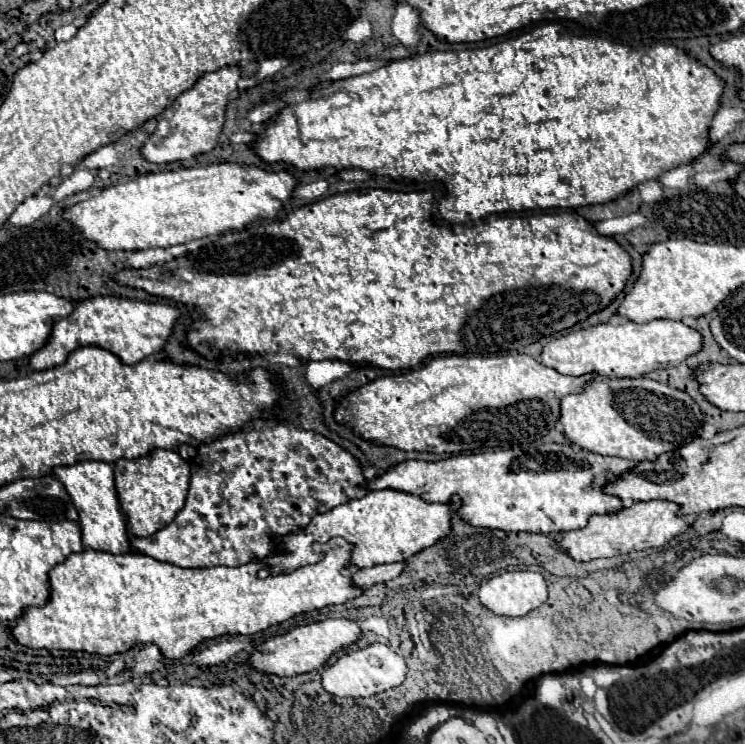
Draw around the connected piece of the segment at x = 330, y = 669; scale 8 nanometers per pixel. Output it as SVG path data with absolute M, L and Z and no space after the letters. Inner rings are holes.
M374 642L366 648L342 654L340 658L336 658L334 664L326 666L322 672L322 686L326 692L340 696L340 698L346 698L346 696L352 696L352 698L362 696L364 698L364 696L372 696L372 694L378 694L382 690L402 684L404 676L406 676L404 658L398 656L390 646Z

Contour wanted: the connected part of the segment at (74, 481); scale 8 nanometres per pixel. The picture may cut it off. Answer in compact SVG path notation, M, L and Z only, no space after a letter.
M100 460L76 462L72 466L58 466L52 476L68 490L72 504L80 516L80 530L84 546L110 554L130 552L130 534L126 532L126 520L120 512L116 488L114 488L114 464Z

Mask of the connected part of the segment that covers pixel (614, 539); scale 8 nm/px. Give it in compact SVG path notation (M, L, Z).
M650 500L650 502L634 502L616 514L592 514L588 526L580 530L560 532L560 538L554 540L556 548L568 554L576 562L588 562L594 558L618 556L646 548L664 546L676 534L682 534L688 524L678 516L678 506L664 500Z

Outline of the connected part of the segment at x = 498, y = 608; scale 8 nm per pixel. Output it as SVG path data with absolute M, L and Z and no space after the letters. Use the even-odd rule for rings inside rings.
M510 570L486 580L478 590L478 598L494 614L526 616L546 602L548 588L540 572Z

